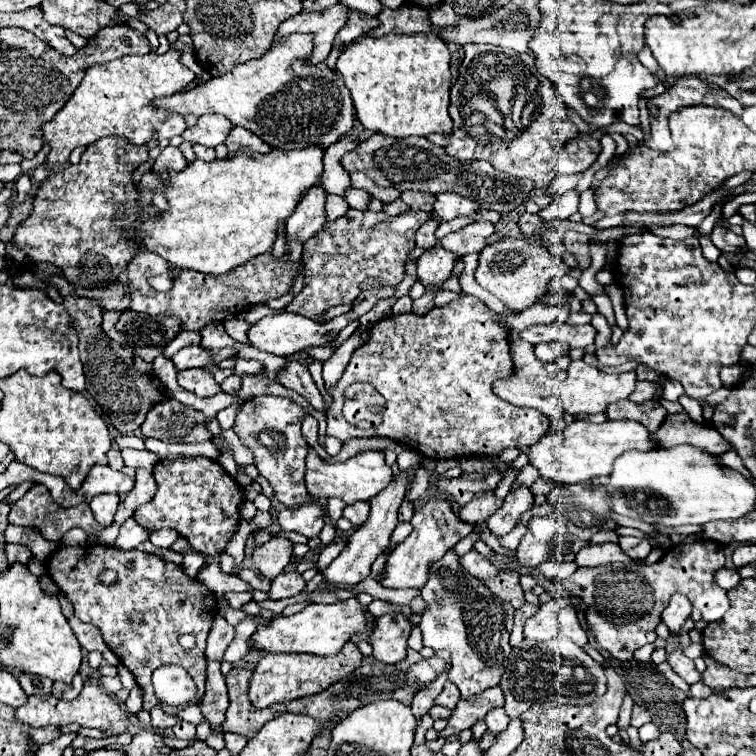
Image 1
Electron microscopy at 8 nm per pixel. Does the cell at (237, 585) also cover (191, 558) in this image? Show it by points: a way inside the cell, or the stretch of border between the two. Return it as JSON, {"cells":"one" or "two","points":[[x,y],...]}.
{"cells":"two","points":[[196,579],[200,567],[203,567],[204,563],[208,561]]}

